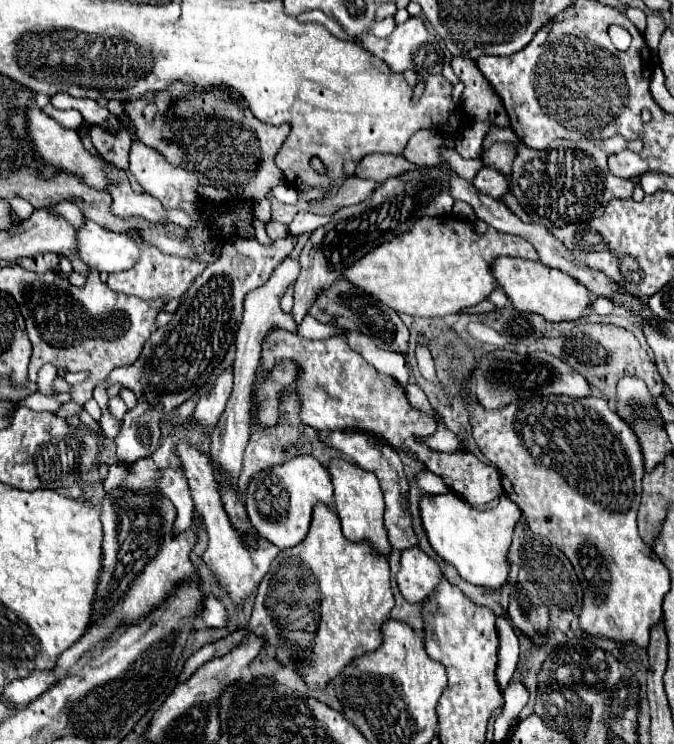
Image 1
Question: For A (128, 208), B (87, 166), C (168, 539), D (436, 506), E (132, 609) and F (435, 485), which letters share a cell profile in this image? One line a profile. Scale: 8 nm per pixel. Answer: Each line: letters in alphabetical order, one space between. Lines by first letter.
A
B
C E
D
F

